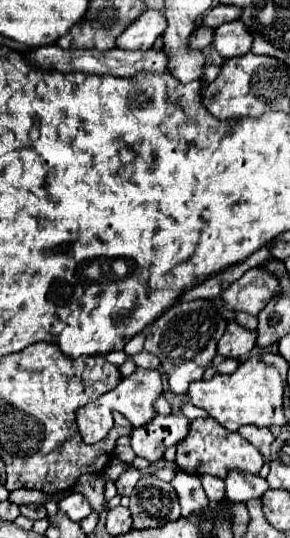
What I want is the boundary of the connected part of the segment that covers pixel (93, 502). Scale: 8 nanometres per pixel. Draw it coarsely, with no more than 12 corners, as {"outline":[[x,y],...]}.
{"outline":[[84,475],[72,487],[96,513],[106,509],[104,477]]}

